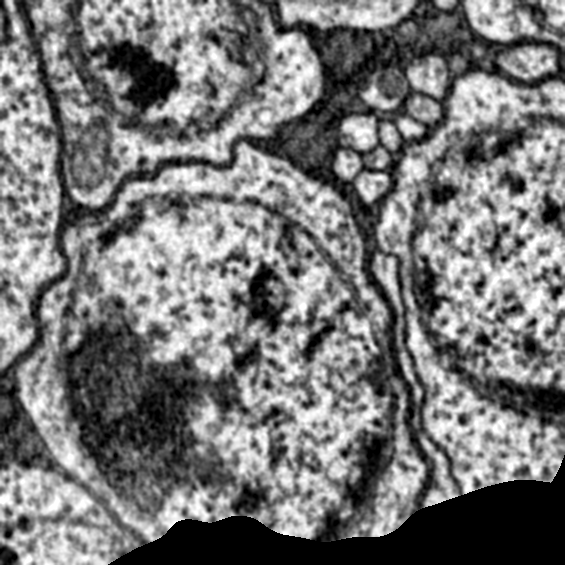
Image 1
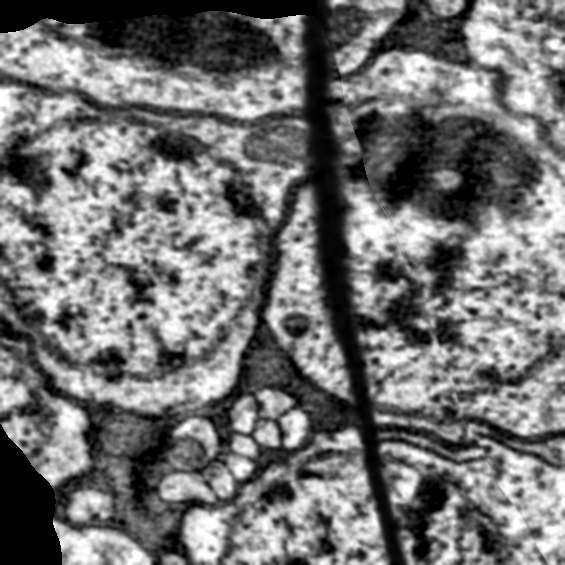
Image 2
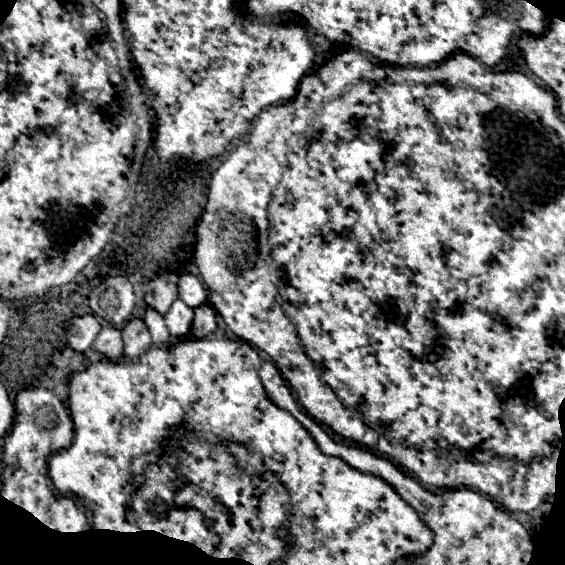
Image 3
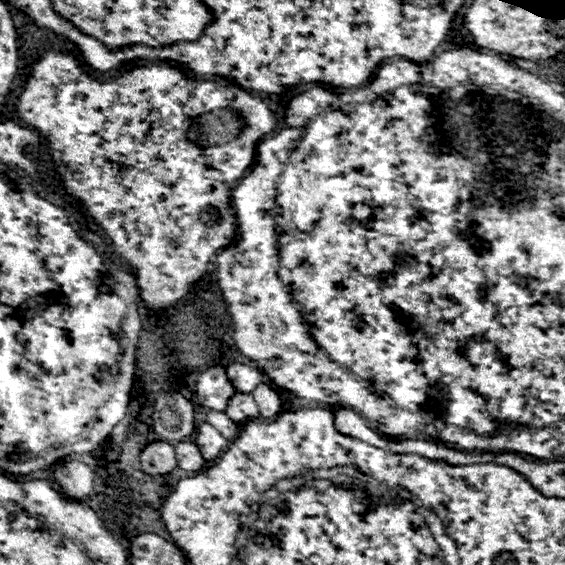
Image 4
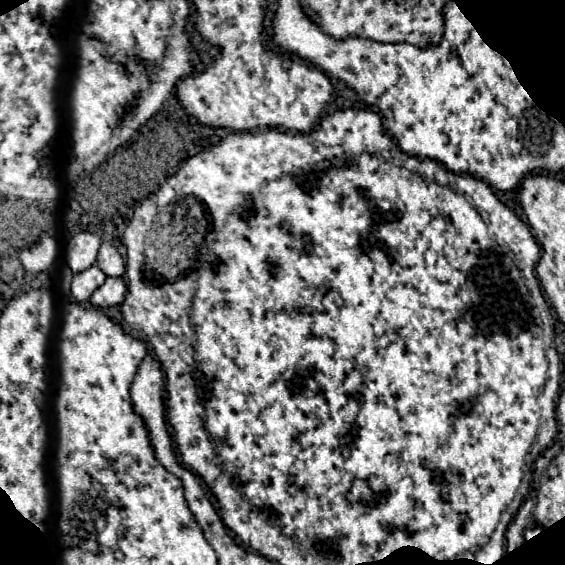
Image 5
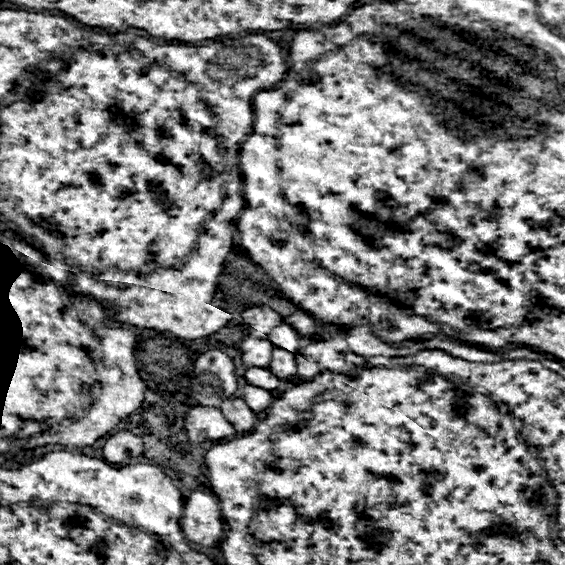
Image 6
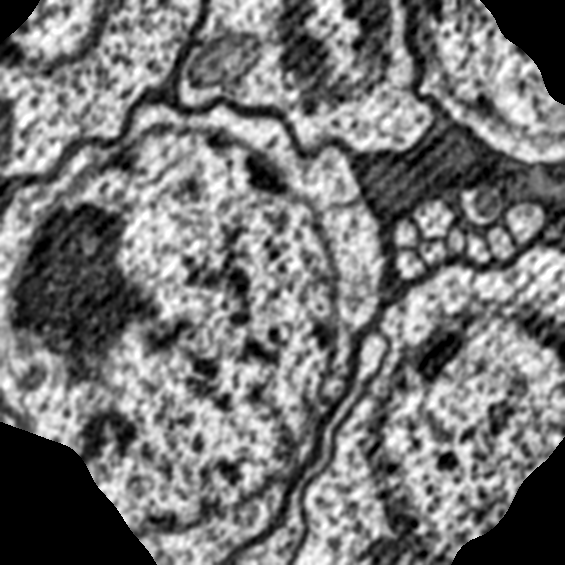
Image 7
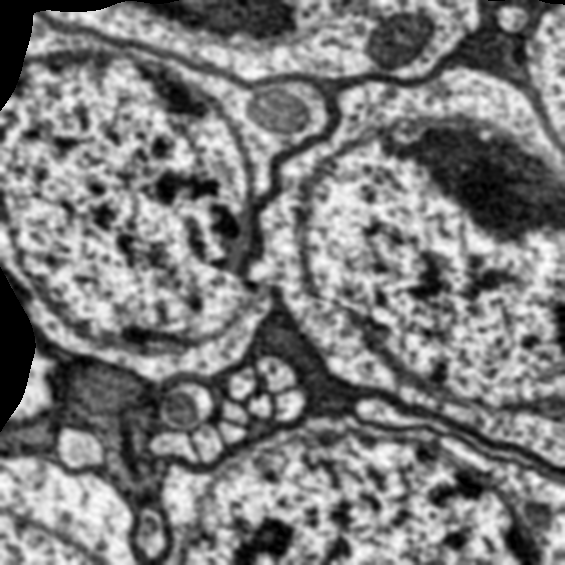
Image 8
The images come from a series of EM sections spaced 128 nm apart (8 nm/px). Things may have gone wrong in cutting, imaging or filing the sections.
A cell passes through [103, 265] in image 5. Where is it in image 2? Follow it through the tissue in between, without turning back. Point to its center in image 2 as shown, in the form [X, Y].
[273, 403]

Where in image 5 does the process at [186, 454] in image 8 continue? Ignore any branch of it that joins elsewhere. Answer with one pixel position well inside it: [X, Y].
[35, 260]

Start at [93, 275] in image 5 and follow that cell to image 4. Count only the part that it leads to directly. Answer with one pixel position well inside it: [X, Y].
[243, 408]

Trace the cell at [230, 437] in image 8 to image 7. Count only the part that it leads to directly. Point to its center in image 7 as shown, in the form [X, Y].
[477, 254]

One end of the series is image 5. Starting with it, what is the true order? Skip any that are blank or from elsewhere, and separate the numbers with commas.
5, 3, 4, 7, 1, 6, 2, 8

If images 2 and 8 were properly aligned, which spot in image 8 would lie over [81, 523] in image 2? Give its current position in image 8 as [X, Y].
[74, 474]

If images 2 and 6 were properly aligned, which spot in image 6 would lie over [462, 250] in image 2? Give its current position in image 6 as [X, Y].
[503, 174]

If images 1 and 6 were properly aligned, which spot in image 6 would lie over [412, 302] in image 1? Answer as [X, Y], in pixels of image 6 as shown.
[402, 371]

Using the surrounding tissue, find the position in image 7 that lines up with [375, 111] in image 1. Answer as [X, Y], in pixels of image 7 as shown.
[454, 212]

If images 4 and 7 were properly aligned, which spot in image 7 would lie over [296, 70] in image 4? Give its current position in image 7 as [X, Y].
[143, 77]

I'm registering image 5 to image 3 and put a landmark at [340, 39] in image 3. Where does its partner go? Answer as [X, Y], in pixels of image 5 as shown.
[381, 107]

